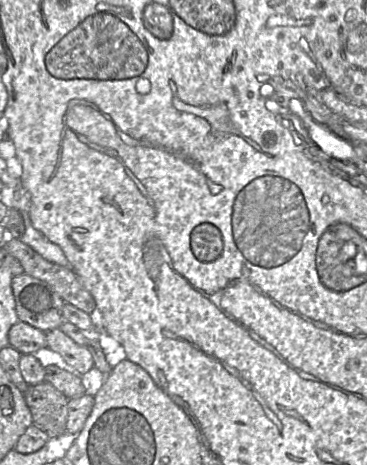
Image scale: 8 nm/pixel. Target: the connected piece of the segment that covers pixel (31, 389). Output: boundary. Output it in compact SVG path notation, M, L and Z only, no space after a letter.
M42 382L29 385L23 393L30 409L33 424L57 437L66 432L69 399L52 384Z

